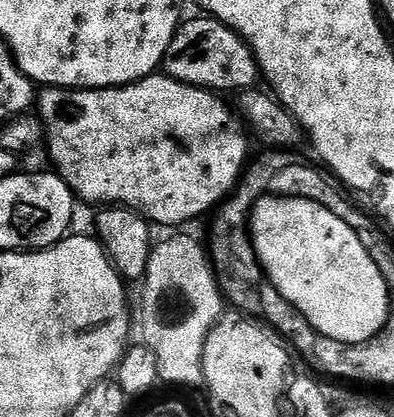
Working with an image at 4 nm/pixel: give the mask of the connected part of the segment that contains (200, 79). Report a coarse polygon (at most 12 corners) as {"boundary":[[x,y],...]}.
{"boundary":[[210,16],[186,19],[162,69],[212,92],[252,89],[249,44]]}

